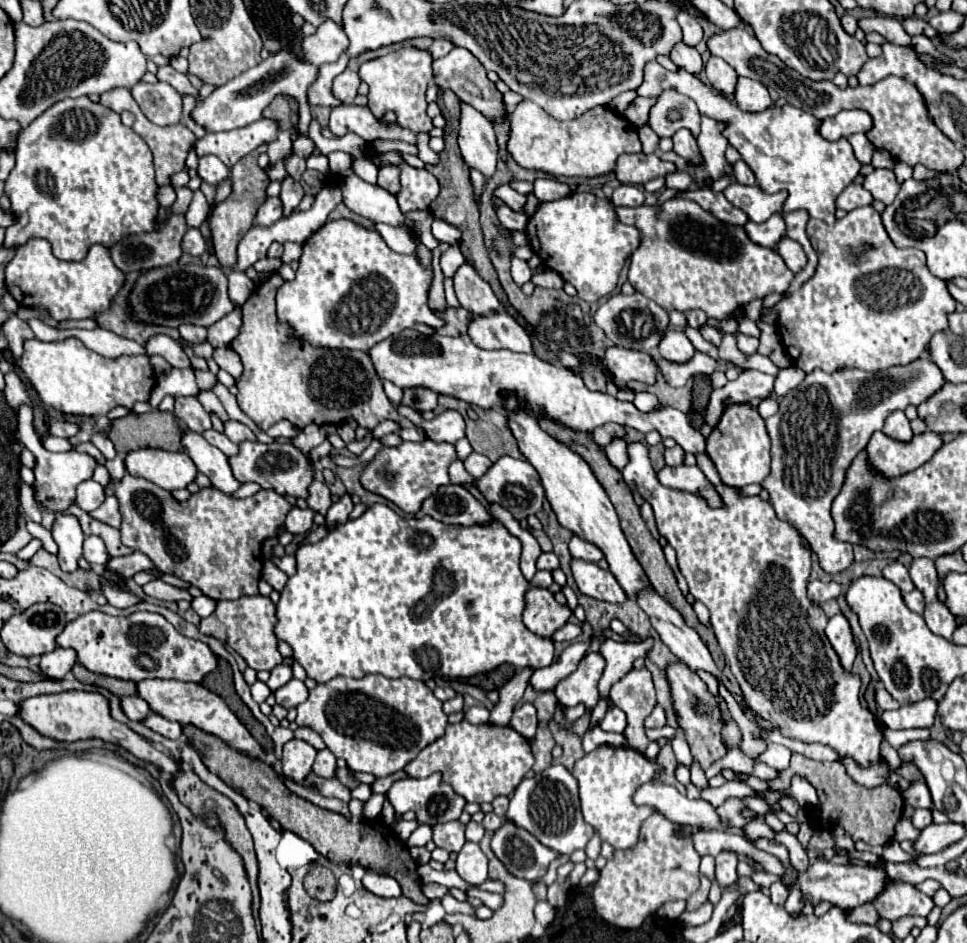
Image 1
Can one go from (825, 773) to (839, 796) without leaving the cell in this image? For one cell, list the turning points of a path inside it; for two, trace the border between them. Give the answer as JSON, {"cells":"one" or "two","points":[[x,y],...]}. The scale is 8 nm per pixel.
{"cells":"one","points":[[832,785]]}

